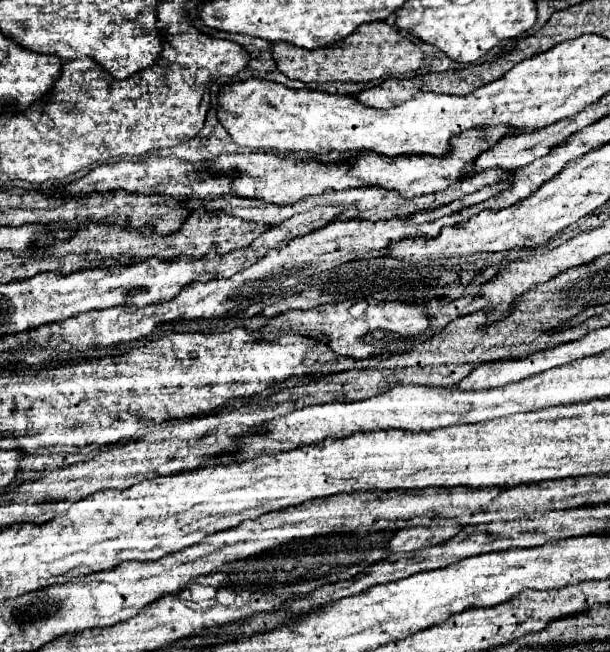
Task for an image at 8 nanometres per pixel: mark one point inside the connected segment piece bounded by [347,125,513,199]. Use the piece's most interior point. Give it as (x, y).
(411, 175)

